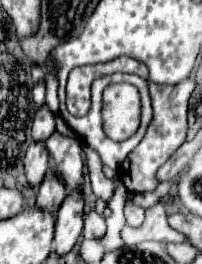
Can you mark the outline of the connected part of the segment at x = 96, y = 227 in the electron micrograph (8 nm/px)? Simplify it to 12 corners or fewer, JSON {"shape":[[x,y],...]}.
{"shape":[[96,211],[84,217],[84,237],[102,239],[106,235],[104,217]]}

